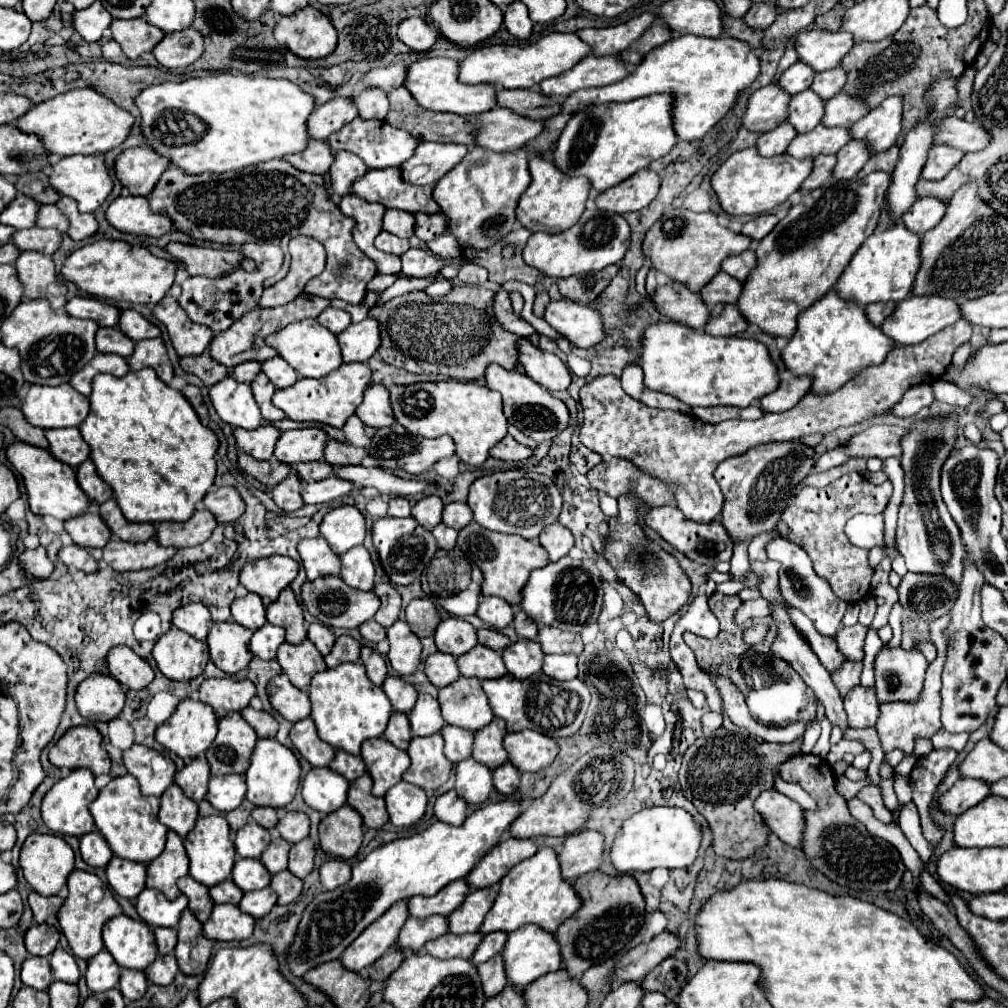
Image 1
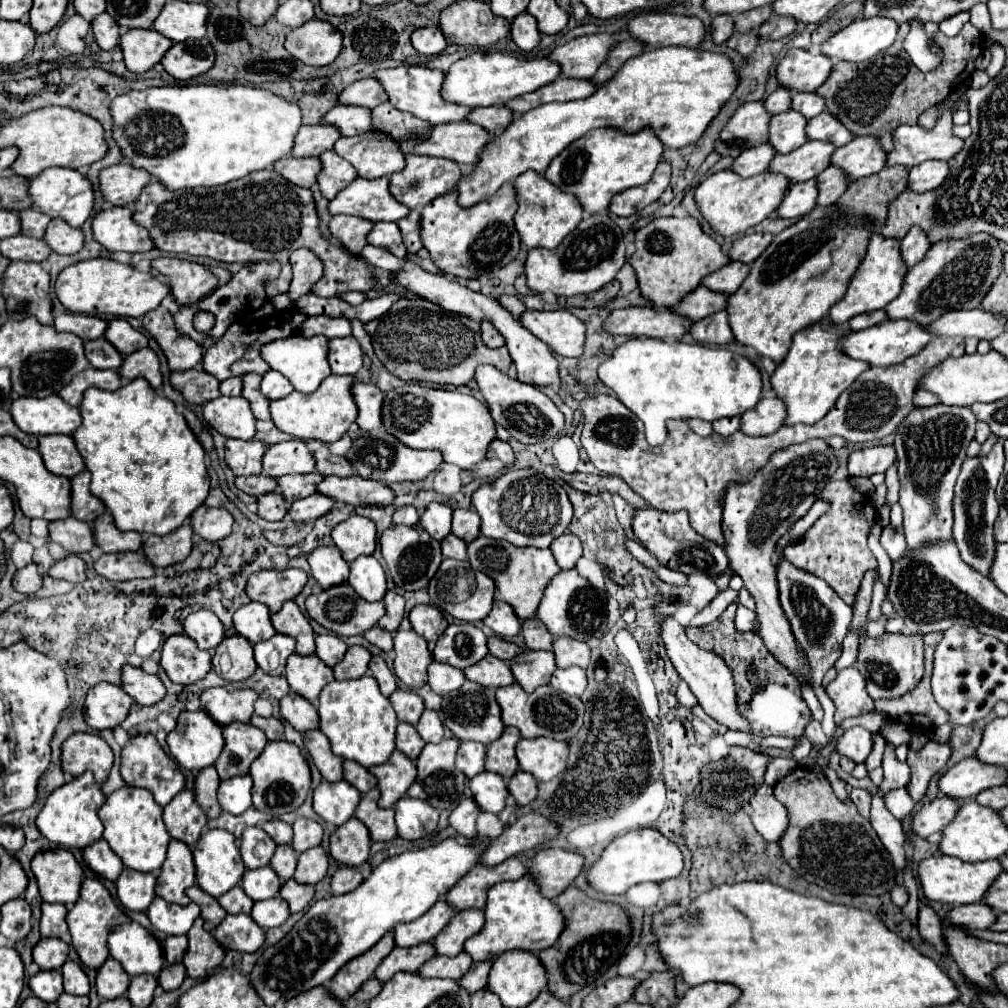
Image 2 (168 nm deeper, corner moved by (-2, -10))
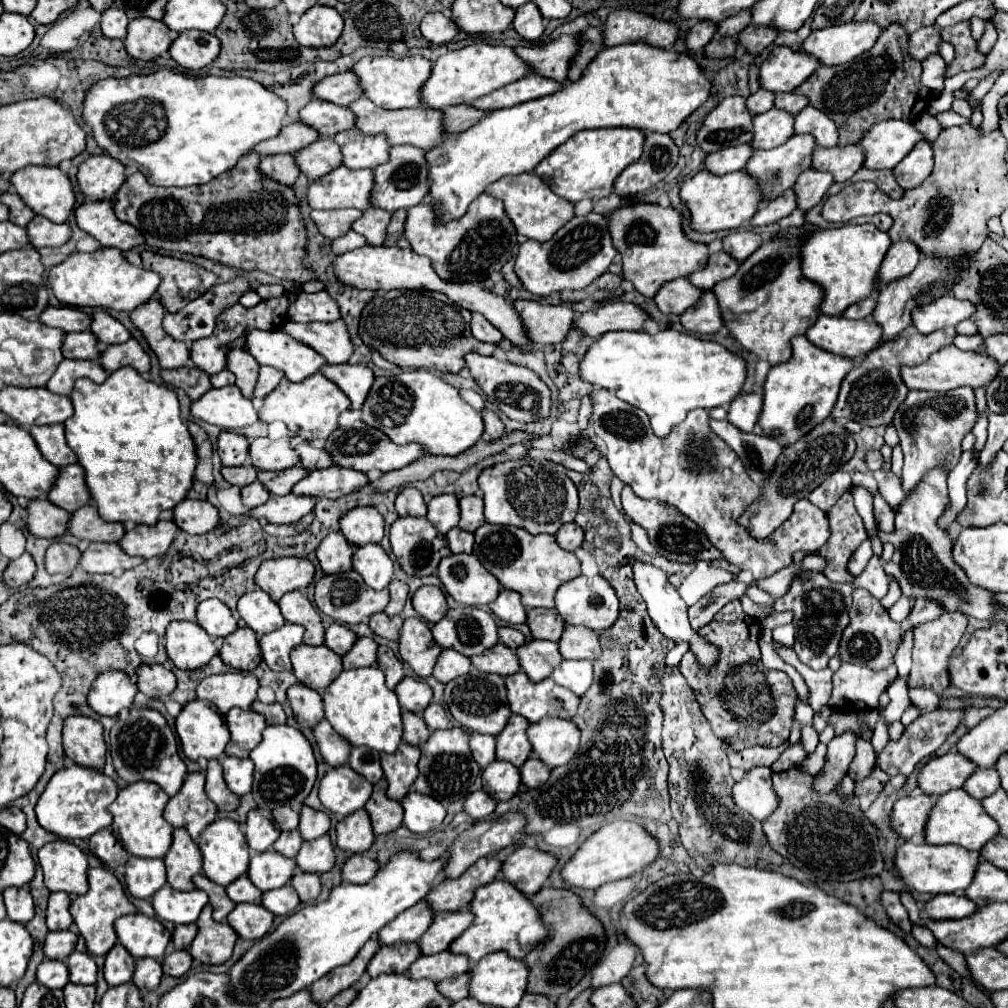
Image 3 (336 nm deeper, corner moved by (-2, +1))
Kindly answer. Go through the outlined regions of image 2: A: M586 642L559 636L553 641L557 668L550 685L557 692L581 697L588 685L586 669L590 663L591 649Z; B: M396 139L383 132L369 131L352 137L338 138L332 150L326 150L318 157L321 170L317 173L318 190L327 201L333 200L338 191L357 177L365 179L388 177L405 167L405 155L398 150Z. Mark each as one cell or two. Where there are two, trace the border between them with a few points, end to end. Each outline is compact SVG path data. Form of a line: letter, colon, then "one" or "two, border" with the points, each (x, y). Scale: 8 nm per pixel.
A: two, border (557, 667), (563, 668), (579, 665), (585, 669)
B: two, border (332, 150), (340, 155), (358, 176)

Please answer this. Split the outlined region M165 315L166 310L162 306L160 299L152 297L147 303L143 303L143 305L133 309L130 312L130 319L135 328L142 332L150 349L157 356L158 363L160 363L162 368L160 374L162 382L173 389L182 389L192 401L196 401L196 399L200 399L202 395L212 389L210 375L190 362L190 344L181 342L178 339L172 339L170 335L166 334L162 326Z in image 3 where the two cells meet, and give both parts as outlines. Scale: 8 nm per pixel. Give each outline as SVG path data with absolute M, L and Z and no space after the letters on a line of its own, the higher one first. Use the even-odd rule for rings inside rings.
M152 297L130 312L135 328L142 332L150 349L157 356L162 369L176 369L190 364L190 344L170 338L163 329L162 322L166 310L160 299Z
M190 363L176 369L162 369L162 382L171 388L182 389L192 401L212 389L210 375Z

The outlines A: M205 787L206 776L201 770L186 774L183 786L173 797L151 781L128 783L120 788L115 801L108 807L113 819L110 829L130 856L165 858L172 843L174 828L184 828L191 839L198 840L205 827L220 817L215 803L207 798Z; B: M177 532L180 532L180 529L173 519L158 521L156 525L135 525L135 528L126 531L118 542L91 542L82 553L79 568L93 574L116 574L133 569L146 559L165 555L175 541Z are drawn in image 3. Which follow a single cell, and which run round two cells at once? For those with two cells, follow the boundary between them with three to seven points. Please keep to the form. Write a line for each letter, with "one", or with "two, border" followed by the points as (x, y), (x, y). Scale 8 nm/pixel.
A: two, border (170, 797), (164, 806), (163, 815), (173, 828)
B: two, border (118, 542), (127, 554), (140, 555), (145, 559)

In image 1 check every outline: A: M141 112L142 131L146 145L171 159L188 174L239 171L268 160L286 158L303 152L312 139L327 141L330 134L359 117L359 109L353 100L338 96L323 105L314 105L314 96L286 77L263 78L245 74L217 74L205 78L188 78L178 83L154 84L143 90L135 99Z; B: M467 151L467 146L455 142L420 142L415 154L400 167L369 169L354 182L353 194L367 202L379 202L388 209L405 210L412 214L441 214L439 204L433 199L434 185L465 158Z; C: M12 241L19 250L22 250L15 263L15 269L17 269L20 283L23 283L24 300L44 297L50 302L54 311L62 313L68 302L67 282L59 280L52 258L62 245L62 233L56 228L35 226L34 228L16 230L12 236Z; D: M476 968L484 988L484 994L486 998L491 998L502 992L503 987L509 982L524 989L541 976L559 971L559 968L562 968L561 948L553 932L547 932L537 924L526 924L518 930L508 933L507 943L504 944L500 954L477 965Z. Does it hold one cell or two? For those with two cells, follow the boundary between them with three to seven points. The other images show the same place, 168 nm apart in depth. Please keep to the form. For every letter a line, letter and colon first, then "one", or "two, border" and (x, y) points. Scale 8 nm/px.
A: two, border (315, 106), (306, 121), (311, 139)
B: two, border (400, 166), (404, 181), (418, 185), (433, 185)
C: two, border (22, 251), (36, 250), (51, 257)
D: two, border (500, 952), (506, 977), (509, 981)

